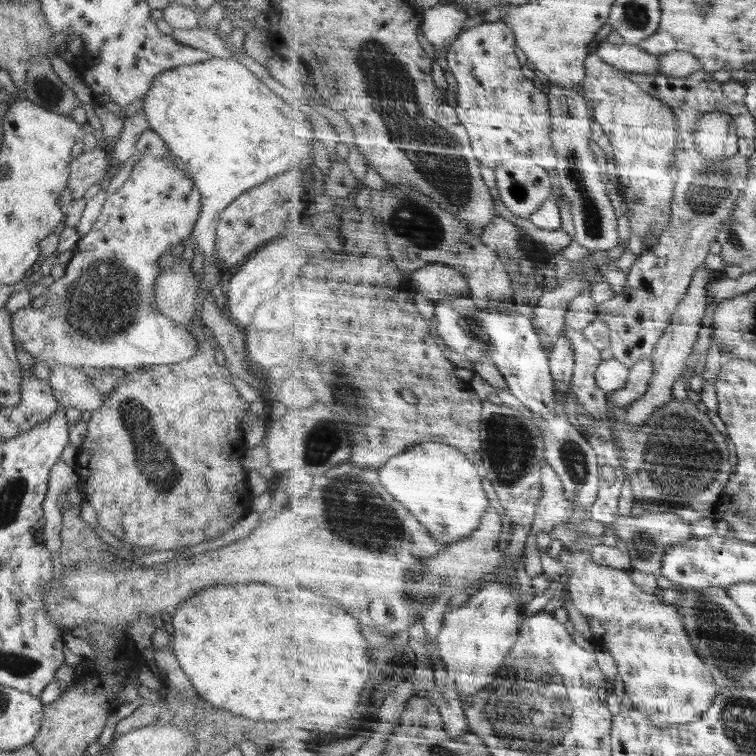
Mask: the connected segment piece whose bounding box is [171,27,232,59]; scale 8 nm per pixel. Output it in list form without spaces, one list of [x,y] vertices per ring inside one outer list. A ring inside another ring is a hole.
[[[196,27],[190,30],[172,30],[171,33],[180,44],[188,44],[192,48],[202,49],[216,58],[231,58],[232,52],[226,48],[223,39],[212,29]]]

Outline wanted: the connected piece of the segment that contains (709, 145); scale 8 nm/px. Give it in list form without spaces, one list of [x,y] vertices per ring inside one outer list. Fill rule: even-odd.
[[[723,111],[708,112],[697,123],[696,144],[712,162],[724,162],[740,151],[734,118]]]

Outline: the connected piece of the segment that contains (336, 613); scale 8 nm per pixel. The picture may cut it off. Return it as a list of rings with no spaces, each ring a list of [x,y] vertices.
[[[230,583],[230,586],[213,585],[204,588],[195,596],[189,597],[185,602],[178,604],[174,616],[169,616],[167,619],[168,623],[174,627],[174,636],[171,637],[168,647],[178,657],[178,663],[182,667],[182,671],[192,680],[192,684],[196,686],[200,696],[204,696],[205,700],[210,700],[215,707],[226,708],[226,710],[230,710],[234,714],[240,714],[240,716],[246,716],[250,720],[264,720],[264,722],[304,720],[306,730],[332,732],[340,724],[354,718],[354,712],[362,704],[360,694],[366,692],[366,686],[372,680],[372,656],[370,656],[372,645],[364,638],[362,628],[358,624],[358,618],[352,616],[350,612],[346,612],[338,600],[320,596],[318,602],[312,602],[312,600],[308,602],[308,598],[304,600],[302,594],[306,594],[306,592],[304,590],[288,590],[288,592],[284,592],[286,598],[280,598],[276,588],[268,586],[268,584],[234,584],[232,586],[232,583]]]

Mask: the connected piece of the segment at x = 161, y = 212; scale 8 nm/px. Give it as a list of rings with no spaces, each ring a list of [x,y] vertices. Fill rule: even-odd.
[[[143,156],[142,159],[133,166],[131,175],[124,181],[124,184],[115,190],[113,193],[107,193],[106,200],[102,206],[100,215],[92,229],[86,233],[80,240],[78,240],[73,249],[72,258],[68,261],[64,276],[58,278],[50,286],[46,287],[44,294],[48,301],[41,309],[35,309],[31,304],[24,308],[18,309],[13,313],[13,333],[16,341],[21,343],[21,347],[28,351],[35,361],[44,361],[48,367],[53,368],[58,364],[63,366],[72,366],[74,368],[102,368],[110,370],[113,368],[117,372],[134,370],[137,367],[148,367],[153,365],[179,364],[185,362],[197,354],[198,341],[196,338],[184,327],[178,325],[176,321],[172,321],[170,317],[158,312],[156,305],[154,305],[154,284],[156,278],[162,274],[162,266],[160,258],[162,254],[166,254],[176,244],[187,242],[190,234],[193,233],[196,222],[198,221],[201,210],[202,195],[196,188],[194,181],[188,176],[186,170],[176,163],[172,165],[169,160],[163,158],[155,158],[154,156]]]

